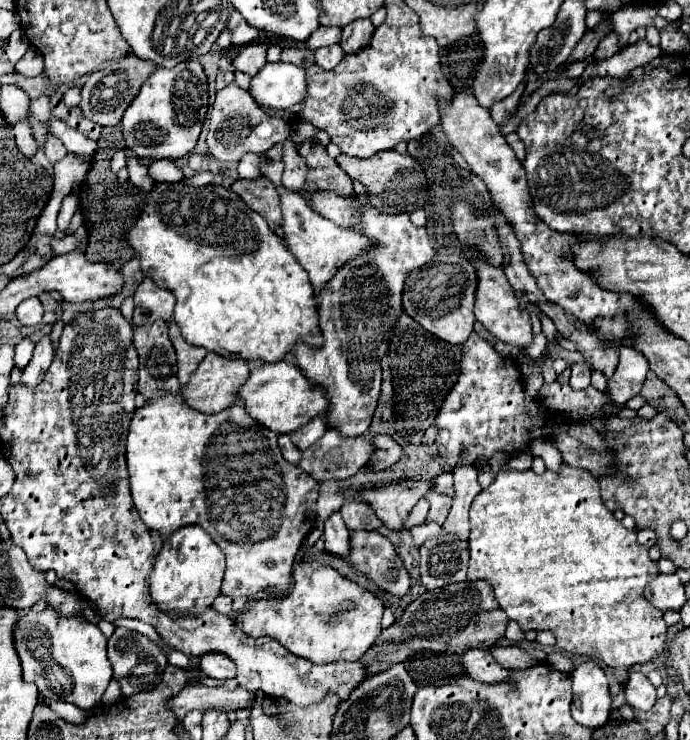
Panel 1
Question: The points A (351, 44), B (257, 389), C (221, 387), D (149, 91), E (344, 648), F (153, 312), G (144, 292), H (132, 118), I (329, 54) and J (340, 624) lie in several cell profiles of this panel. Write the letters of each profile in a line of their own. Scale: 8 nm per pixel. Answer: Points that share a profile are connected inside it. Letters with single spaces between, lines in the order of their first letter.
A
B
C
D H
E J
F G
I

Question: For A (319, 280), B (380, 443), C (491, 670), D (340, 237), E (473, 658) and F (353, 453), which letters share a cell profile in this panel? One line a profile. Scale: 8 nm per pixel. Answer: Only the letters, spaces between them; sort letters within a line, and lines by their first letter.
A D
B
C E
F

